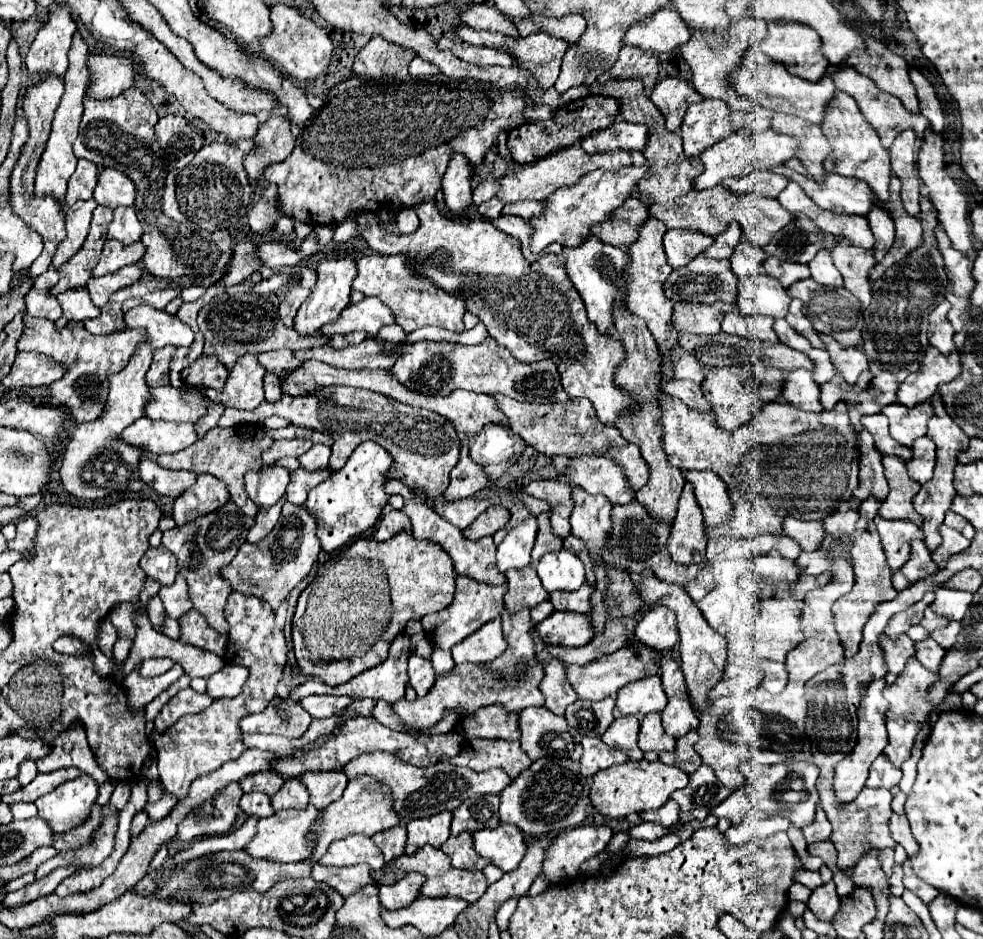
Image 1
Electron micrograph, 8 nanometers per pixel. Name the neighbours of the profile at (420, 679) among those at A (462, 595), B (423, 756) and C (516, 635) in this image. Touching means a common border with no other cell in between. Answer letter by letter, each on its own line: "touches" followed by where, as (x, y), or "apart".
A: apart
B: apart
C: touches (428, 690)

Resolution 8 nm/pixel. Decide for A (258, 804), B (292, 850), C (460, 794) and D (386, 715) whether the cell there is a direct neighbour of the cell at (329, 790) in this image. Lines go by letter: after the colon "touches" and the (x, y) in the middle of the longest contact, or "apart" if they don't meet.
A: apart
B: touches (314, 806)
C: touches (345, 775)
D: apart

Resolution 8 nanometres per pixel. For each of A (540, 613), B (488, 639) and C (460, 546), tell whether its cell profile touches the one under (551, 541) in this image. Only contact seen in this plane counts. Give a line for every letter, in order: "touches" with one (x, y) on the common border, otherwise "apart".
A: apart
B: apart
C: apart

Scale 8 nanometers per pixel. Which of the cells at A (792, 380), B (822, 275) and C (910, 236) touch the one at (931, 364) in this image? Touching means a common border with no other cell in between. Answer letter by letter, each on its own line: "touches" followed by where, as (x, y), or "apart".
A: apart
B: apart
C: apart

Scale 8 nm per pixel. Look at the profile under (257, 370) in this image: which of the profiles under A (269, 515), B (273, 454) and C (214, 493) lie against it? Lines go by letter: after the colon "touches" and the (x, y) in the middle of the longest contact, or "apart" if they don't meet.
A: apart
B: apart
C: apart

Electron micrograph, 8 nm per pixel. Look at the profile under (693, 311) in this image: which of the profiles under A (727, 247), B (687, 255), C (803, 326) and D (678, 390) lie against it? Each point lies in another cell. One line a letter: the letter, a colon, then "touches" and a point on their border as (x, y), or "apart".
A: apart
B: apart
C: apart
D: apart

